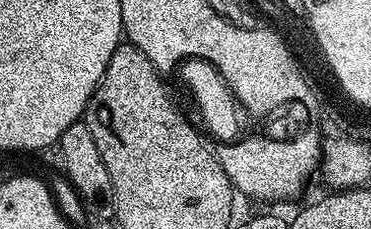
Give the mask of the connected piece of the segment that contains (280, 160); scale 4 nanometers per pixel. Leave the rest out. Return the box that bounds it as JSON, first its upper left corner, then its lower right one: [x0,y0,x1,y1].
[220,140,322,200]

